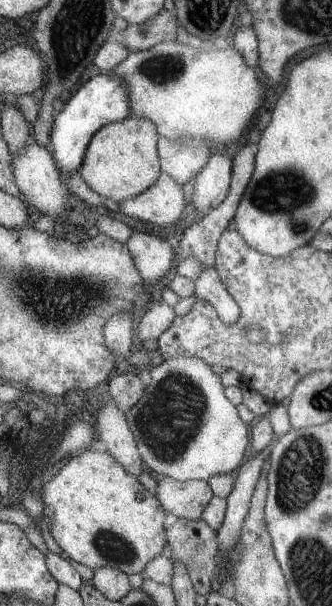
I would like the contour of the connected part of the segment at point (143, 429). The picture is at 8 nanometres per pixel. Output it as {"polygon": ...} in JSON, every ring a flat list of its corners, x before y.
{"polygon":[[171,357,151,364,143,395,123,414,142,465,149,472,179,481,206,482,215,473,236,472,248,449,249,426,241,421,237,409,225,397,224,388,219,374,213,373,209,365,197,357]]}

